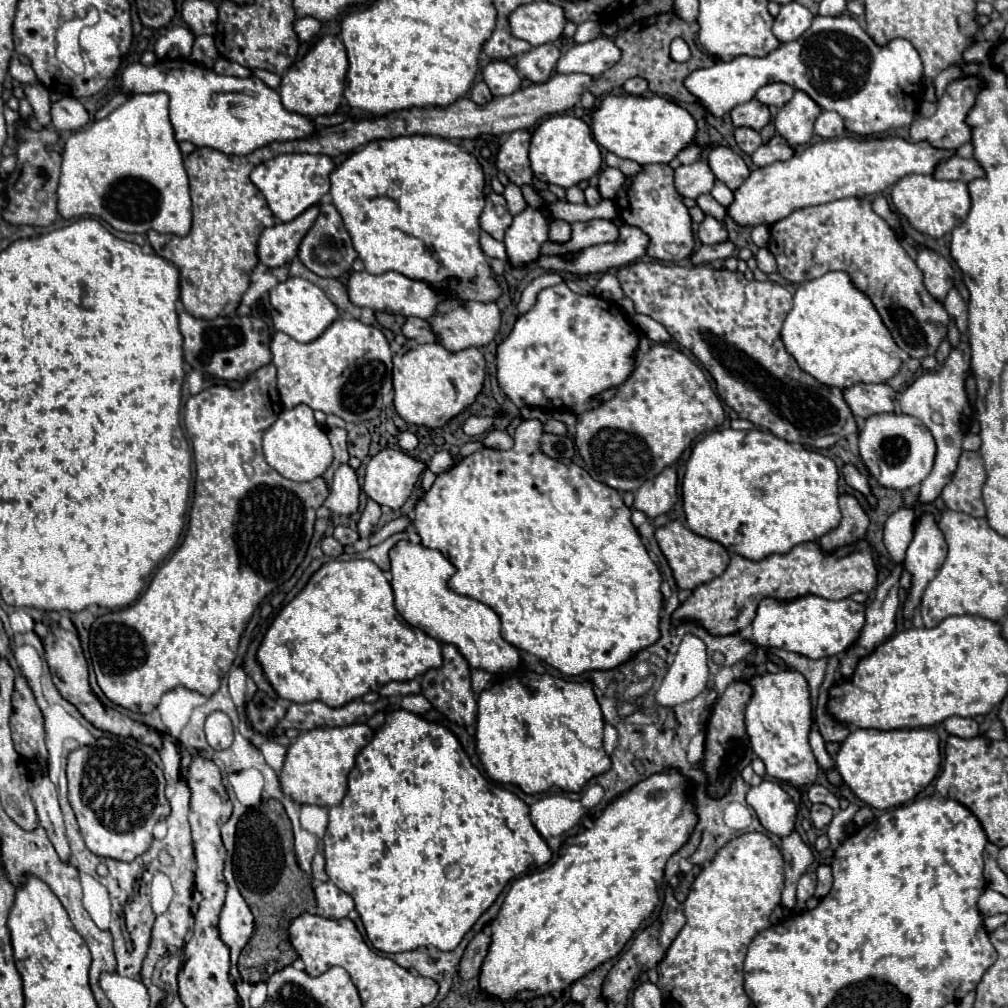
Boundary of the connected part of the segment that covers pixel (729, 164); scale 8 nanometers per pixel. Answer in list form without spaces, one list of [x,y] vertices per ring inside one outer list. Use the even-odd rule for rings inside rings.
[[[716,145],[708,153],[708,165],[718,181],[726,183],[732,191],[742,185],[742,181],[748,177],[748,167],[742,161],[738,153],[734,153],[730,147]]]

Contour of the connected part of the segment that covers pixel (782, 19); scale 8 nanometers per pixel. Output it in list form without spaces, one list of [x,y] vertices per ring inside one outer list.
[[[788,3],[788,5],[782,5],[780,13],[776,15],[774,19],[774,27],[772,27],[772,33],[782,41],[782,43],[788,43],[788,41],[796,41],[796,37],[800,37],[810,25],[812,25],[812,11],[800,3]]]

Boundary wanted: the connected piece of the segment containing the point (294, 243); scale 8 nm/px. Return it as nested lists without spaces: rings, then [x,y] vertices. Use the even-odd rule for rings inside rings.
[[[318,207],[306,209],[300,217],[288,223],[276,223],[260,235],[258,241],[258,261],[264,267],[282,267],[290,259],[296,257],[296,249],[306,235],[306,231],[314,225],[318,217]]]

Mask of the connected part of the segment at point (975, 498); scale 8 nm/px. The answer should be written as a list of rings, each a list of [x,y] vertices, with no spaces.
[[[964,451],[952,481],[942,491],[946,507],[952,511],[968,513],[972,517],[984,517],[986,513],[982,499],[984,481],[986,481],[986,469],[982,457],[974,451]]]

